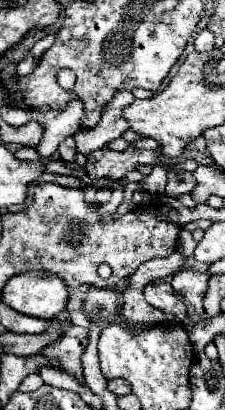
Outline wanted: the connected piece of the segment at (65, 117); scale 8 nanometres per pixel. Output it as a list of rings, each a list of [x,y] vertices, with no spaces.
[[[80,97],[70,99],[66,111],[50,109],[50,111],[36,111],[34,115],[30,115],[42,121],[42,127],[46,129],[42,143],[36,147],[36,151],[42,157],[50,157],[66,137],[74,135],[80,129],[82,115],[84,115],[84,103]]]

